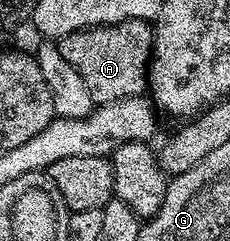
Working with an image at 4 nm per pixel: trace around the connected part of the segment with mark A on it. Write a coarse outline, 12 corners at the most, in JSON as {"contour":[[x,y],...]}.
{"contour":[[145,20],[58,41],[96,105],[148,91]]}

